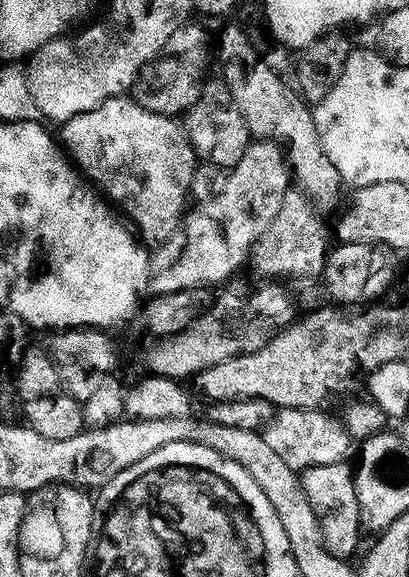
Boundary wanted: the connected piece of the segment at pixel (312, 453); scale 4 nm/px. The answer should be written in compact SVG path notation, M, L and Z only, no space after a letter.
M299 408L281 409L268 426L264 428L263 436L268 445L271 445L283 461L293 471L304 473L311 467L322 467L323 465L335 465L344 463L350 457L349 443L351 436L345 430L345 424L340 418L332 419L324 415L324 410L301 410Z

